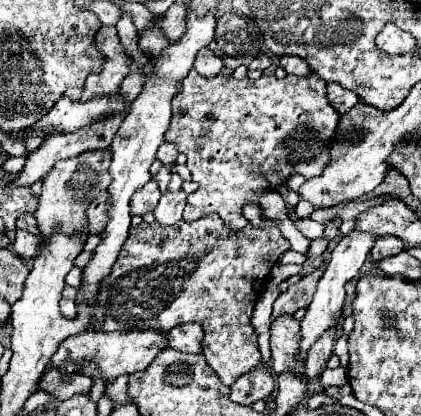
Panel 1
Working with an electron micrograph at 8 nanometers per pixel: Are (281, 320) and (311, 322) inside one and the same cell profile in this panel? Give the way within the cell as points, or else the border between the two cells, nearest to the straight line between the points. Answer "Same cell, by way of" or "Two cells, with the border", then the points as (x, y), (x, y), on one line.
Two cells, with the border (299, 322), (299, 349), (298, 352), (295, 354), (295, 362), (298, 362), (299, 364), (305, 364)

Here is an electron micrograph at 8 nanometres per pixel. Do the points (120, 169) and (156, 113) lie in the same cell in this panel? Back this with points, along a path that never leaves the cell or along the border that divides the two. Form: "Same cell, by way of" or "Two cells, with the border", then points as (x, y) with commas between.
Same cell, by way of (137, 140)

